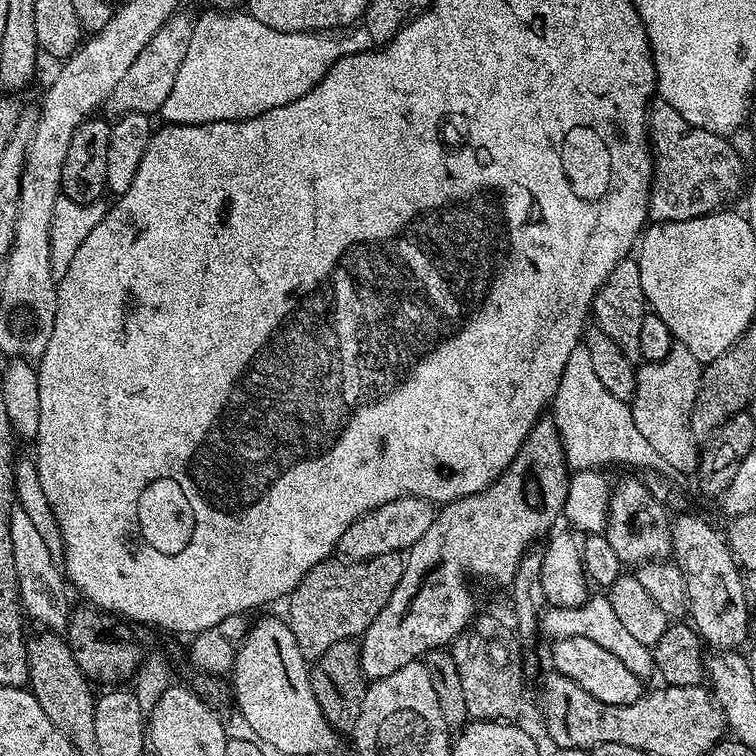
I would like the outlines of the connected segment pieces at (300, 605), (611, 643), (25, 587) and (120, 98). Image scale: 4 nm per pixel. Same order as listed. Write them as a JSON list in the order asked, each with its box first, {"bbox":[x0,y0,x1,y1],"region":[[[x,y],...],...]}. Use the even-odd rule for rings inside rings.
[{"bbox":[286,551,405,662],"region":[[[395,551],[356,563],[325,562],[310,569],[286,597],[286,623],[305,660],[315,662],[334,642],[363,637],[382,606],[390,602],[390,594],[394,594],[394,586],[402,578],[404,561],[405,557]]]},{"bbox":[540,595,657,678],"region":[[[589,595],[588,599],[576,608],[549,607],[540,617],[540,632],[548,635],[549,641],[562,638],[590,638],[590,642],[595,642],[596,645],[610,650],[610,654],[620,659],[626,665],[626,670],[630,670],[630,674],[635,676],[647,678],[651,672],[657,671],[656,659],[652,657],[652,648],[642,642],[637,642],[623,628],[622,622],[618,622],[618,617],[614,614],[614,606],[610,606],[607,595]]]},{"bbox":[10,507,70,634],"region":[[[13,507],[10,514],[10,542],[14,554],[16,581],[20,587],[20,603],[27,619],[32,620],[41,629],[57,634],[67,633],[70,619],[68,608],[68,588],[65,573],[58,565],[57,557],[46,550],[46,542],[42,542],[42,534],[34,527],[30,514],[22,507]]]},{"bbox":[110,14,194,113],"region":[[[177,14],[170,17],[165,24],[150,38],[146,50],[134,58],[134,66],[126,70],[126,78],[118,82],[110,101],[113,113],[147,112],[159,113],[162,102],[166,102],[166,94],[170,94],[170,86],[174,86],[174,78],[178,74],[178,66],[182,66],[182,58],[186,58],[186,50],[190,46],[190,34],[194,23],[193,17]]]}]

